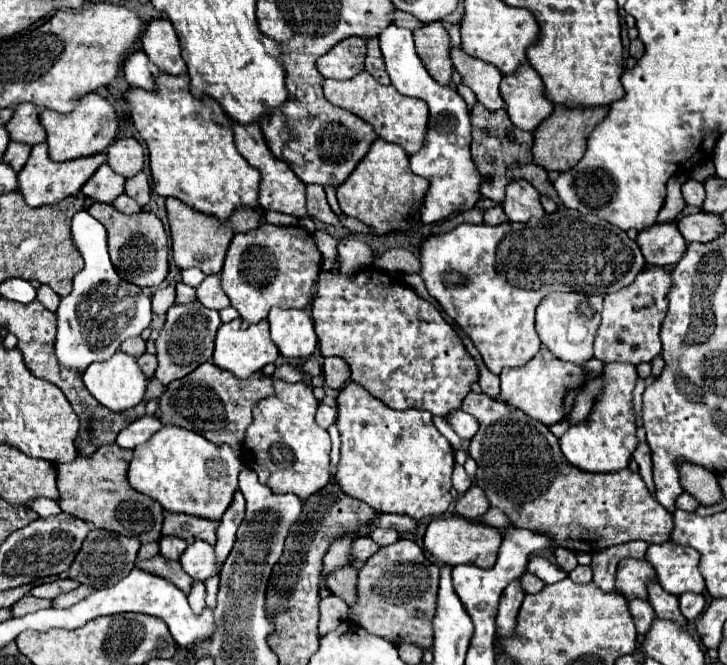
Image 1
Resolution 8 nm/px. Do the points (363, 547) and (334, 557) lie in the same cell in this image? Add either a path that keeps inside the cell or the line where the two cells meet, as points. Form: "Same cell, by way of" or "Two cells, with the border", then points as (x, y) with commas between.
Two cells, with the border (351, 563), (349, 557), (351, 541), (354, 541), (355, 539), (357, 539), (357, 537), (367, 535)

